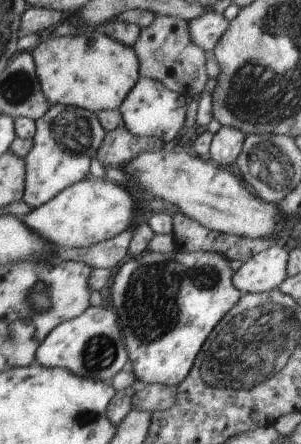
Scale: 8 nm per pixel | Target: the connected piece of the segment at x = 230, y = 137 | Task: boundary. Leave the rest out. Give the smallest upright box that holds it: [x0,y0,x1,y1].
[210,126,246,166]

